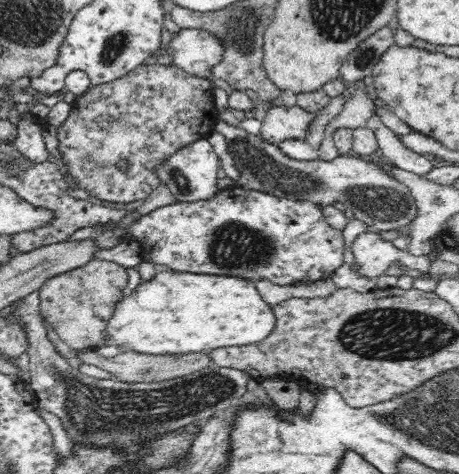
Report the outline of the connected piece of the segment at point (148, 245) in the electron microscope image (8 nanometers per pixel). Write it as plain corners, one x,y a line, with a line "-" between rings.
232,186
219,190
212,198
164,206
140,217
129,227
127,238
140,242
145,259
156,267
196,274
232,274
244,278
266,278
274,284
297,285
331,279
342,266
344,239
342,232
322,221
321,209
312,202
294,200
265,191

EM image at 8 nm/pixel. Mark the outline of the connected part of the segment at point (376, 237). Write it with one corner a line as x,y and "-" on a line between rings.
368,229
356,236
351,245
354,260
359,267
354,269
363,276
378,279
388,269
389,263
399,261
411,269
427,271
430,261
426,256
416,256
408,252
403,244
386,240
380,231

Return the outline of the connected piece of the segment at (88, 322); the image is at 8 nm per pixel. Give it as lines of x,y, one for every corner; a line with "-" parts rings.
98,257
88,261
85,266
52,276
38,290
43,319
70,348
100,351
111,344
106,331
117,304
122,302
128,279
128,271
124,266

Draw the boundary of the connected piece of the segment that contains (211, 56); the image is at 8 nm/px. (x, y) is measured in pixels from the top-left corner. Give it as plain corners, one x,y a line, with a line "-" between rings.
179,29
168,40
166,52
172,63
185,72
206,78
222,60
223,46
215,36
201,29

